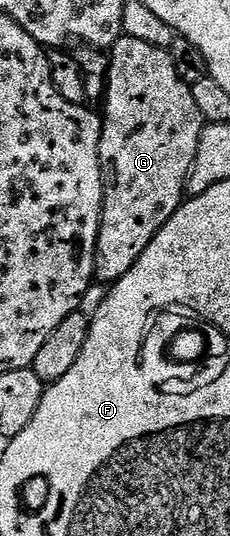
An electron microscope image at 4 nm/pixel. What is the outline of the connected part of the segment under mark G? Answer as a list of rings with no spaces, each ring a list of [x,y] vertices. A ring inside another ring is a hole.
[[[121,35],[120,39],[112,43],[108,57],[108,89],[104,91],[104,99],[102,101],[102,123],[104,129],[100,135],[100,169],[104,175],[104,201],[102,202],[102,214],[100,215],[100,225],[98,226],[98,238],[96,239],[96,274],[95,279],[100,280],[105,286],[111,286],[117,280],[121,280],[123,276],[130,270],[130,266],[134,266],[134,262],[138,262],[138,258],[142,258],[142,250],[146,250],[146,246],[150,246],[152,239],[158,234],[158,230],[162,226],[166,226],[166,222],[170,222],[170,218],[180,209],[180,205],[186,199],[186,189],[188,187],[188,175],[194,166],[194,158],[198,150],[198,142],[200,135],[204,129],[206,121],[202,118],[202,114],[198,110],[198,105],[194,103],[194,94],[192,86],[186,82],[182,82],[182,78],[178,78],[178,70],[174,70],[174,62],[170,58],[167,48],[159,48],[158,46],[150,46],[150,42],[138,42],[138,38],[130,38]]]

